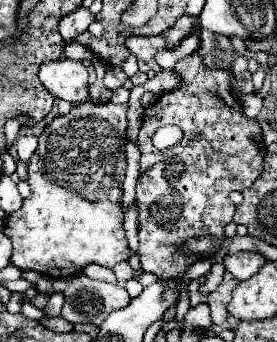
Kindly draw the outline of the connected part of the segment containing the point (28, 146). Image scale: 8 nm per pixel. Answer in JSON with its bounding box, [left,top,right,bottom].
[16,136,38,162]

